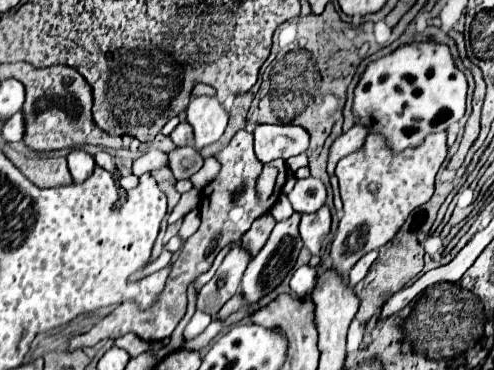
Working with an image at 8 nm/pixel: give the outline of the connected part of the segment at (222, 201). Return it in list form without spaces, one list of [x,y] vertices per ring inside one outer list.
[[[239,130],[233,136],[233,140],[229,142],[229,146],[225,146],[221,152],[217,152],[213,156],[221,164],[221,170],[219,170],[217,178],[211,180],[201,190],[201,200],[199,200],[201,226],[183,244],[179,258],[173,262],[171,274],[165,282],[165,290],[161,292],[161,298],[157,300],[157,306],[151,306],[149,310],[141,310],[139,306],[133,306],[133,304],[117,306],[109,316],[105,316],[101,322],[97,322],[89,332],[73,336],[69,340],[69,346],[67,346],[69,352],[79,350],[79,348],[87,348],[87,346],[95,346],[97,342],[101,342],[105,338],[119,338],[121,334],[127,334],[127,332],[133,332],[141,340],[147,340],[147,342],[159,342],[159,340],[171,336],[187,312],[187,288],[189,288],[189,284],[197,276],[207,272],[211,268],[215,256],[227,244],[239,242],[241,236],[251,228],[253,220],[259,218],[261,214],[265,214],[267,210],[271,210],[271,206],[277,202],[277,198],[281,194],[279,188],[285,184],[287,166],[285,166],[285,162],[281,166],[281,184],[277,184],[271,194],[259,194],[257,192],[257,178],[261,176],[263,164],[253,154],[253,136],[249,132]]]

